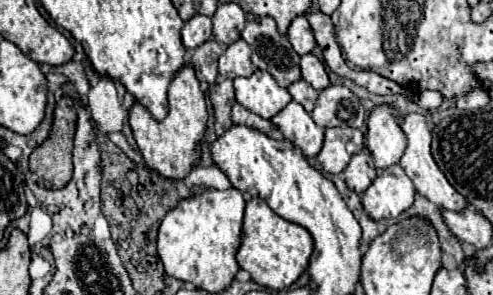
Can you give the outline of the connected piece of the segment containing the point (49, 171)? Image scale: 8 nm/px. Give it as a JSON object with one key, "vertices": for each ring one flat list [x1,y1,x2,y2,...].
{"vertices":[[62,96,58,102,56,102,56,108,54,108,54,122,52,122,52,130,50,130,50,136,38,144,34,148,34,152,30,154,30,170,38,176,38,182,40,186,46,188,46,182,48,182,48,188,62,188,70,182,72,178,72,138,74,138,74,130,76,130,76,110,72,106,72,100,68,96]]}

